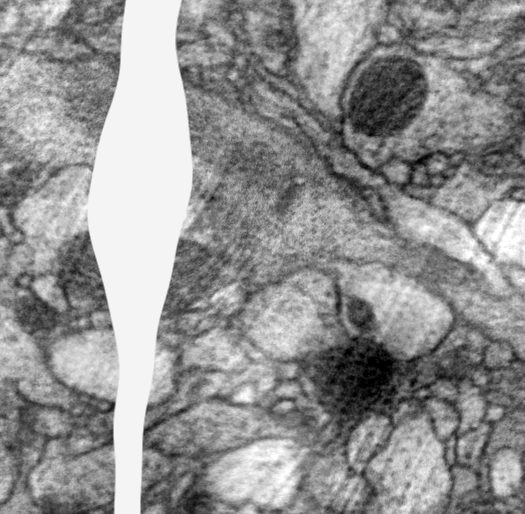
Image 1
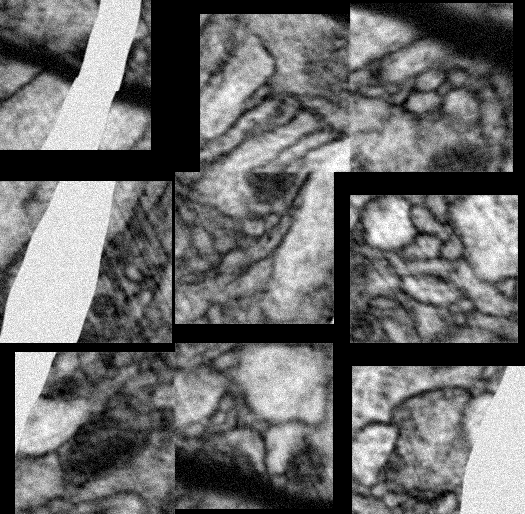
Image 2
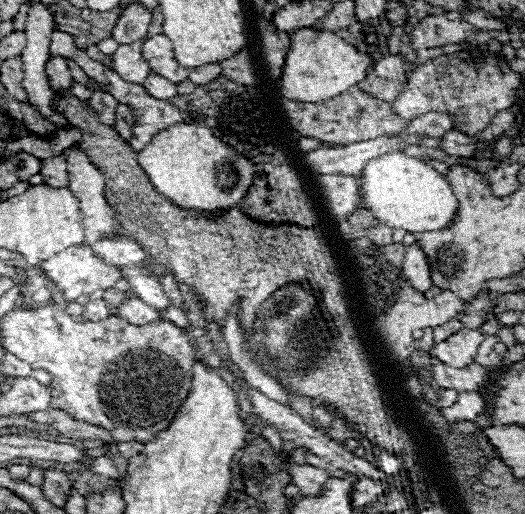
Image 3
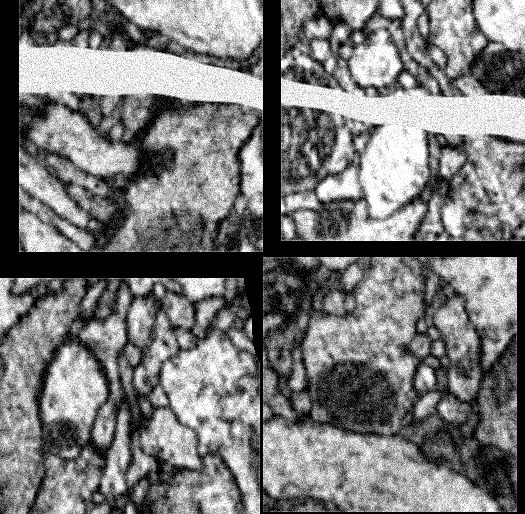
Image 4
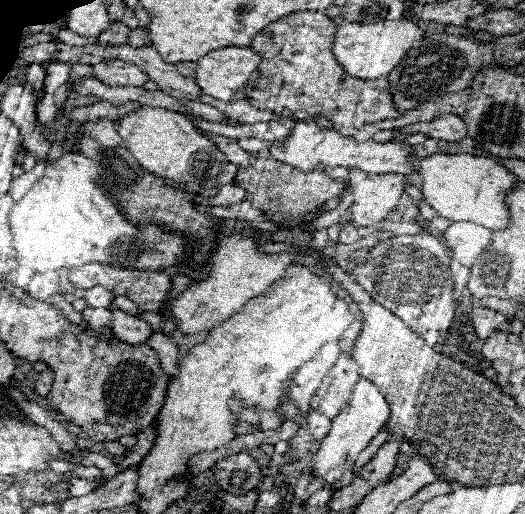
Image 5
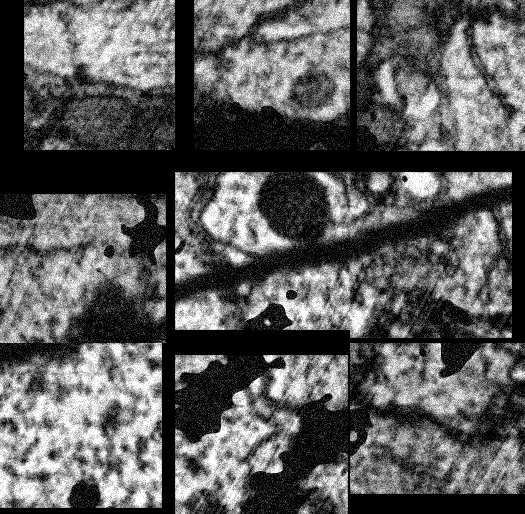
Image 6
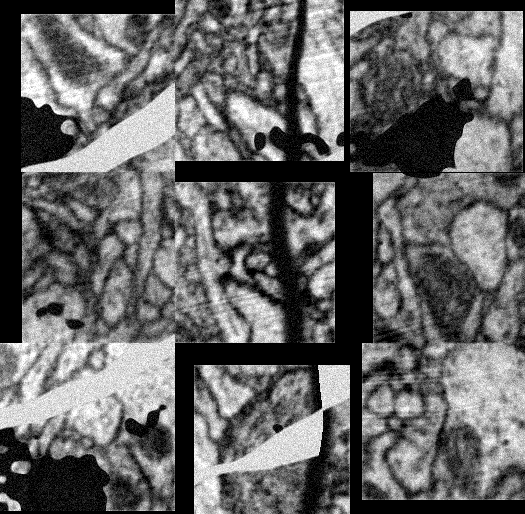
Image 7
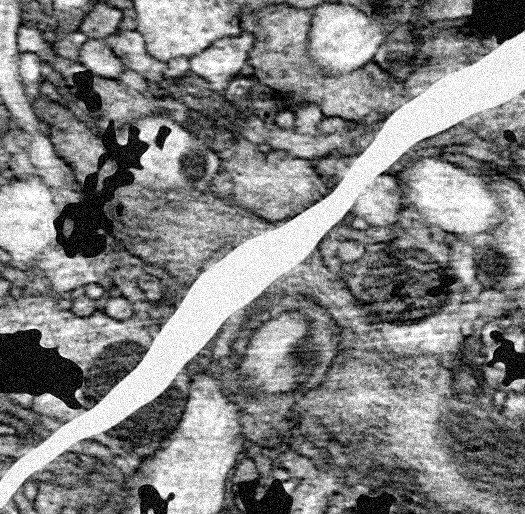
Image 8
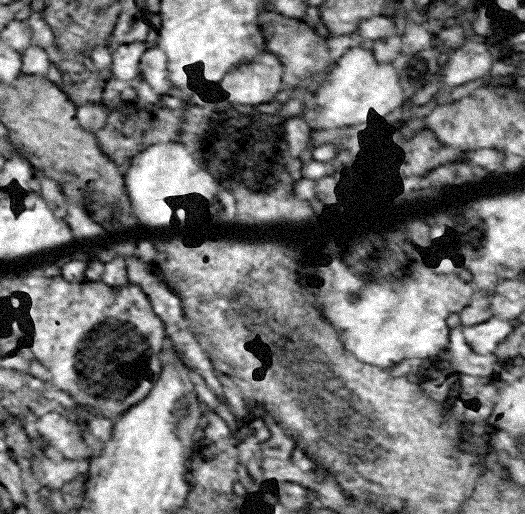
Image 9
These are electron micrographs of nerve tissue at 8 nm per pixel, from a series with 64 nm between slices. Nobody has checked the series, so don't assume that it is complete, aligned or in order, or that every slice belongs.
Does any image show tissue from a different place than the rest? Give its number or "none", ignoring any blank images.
6

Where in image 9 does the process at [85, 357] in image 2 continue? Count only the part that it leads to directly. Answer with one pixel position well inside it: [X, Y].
[415, 39]

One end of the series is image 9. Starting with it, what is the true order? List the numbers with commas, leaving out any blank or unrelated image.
9, 1, 3, 8, 4, 2, 5, 7

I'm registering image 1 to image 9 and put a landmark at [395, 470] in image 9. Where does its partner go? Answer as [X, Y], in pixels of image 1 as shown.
[39, 76]

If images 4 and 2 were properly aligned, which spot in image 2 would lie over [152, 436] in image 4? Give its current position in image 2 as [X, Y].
[364, 472]

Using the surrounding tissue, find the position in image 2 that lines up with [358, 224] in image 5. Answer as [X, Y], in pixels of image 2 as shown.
[177, 433]

